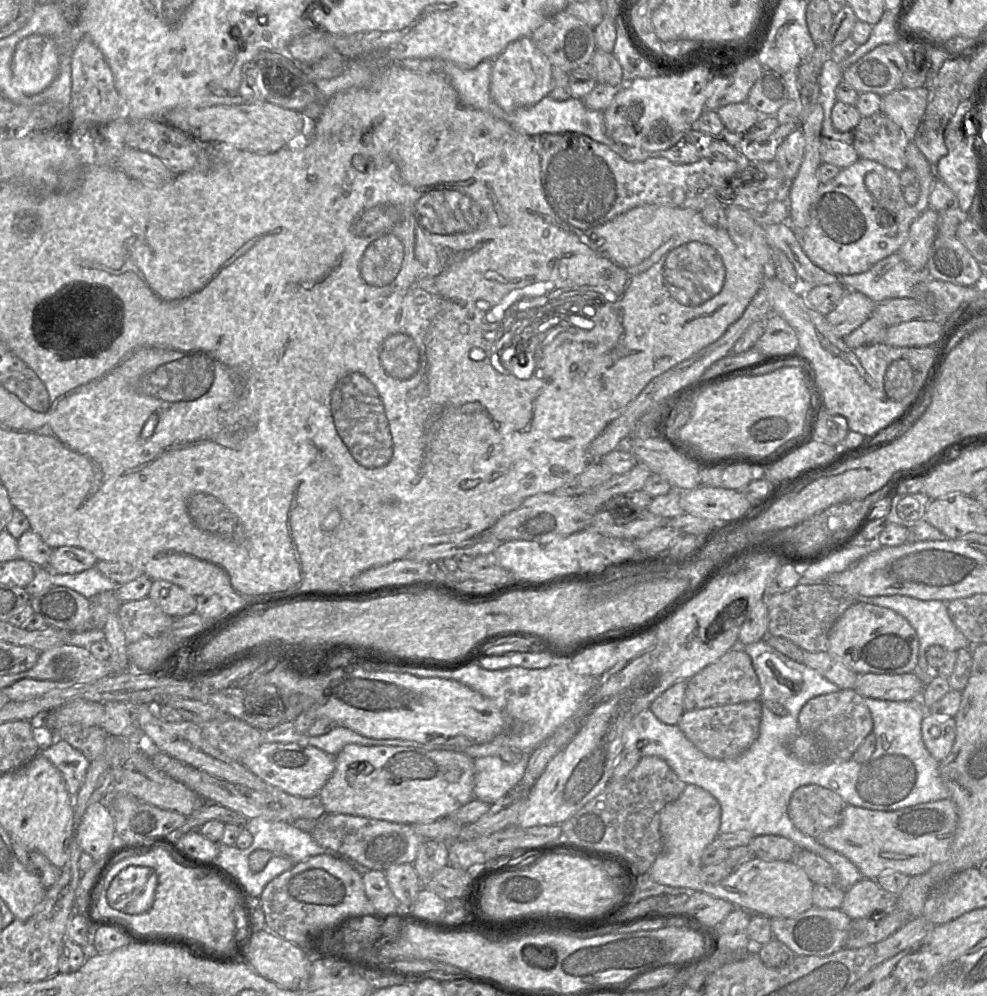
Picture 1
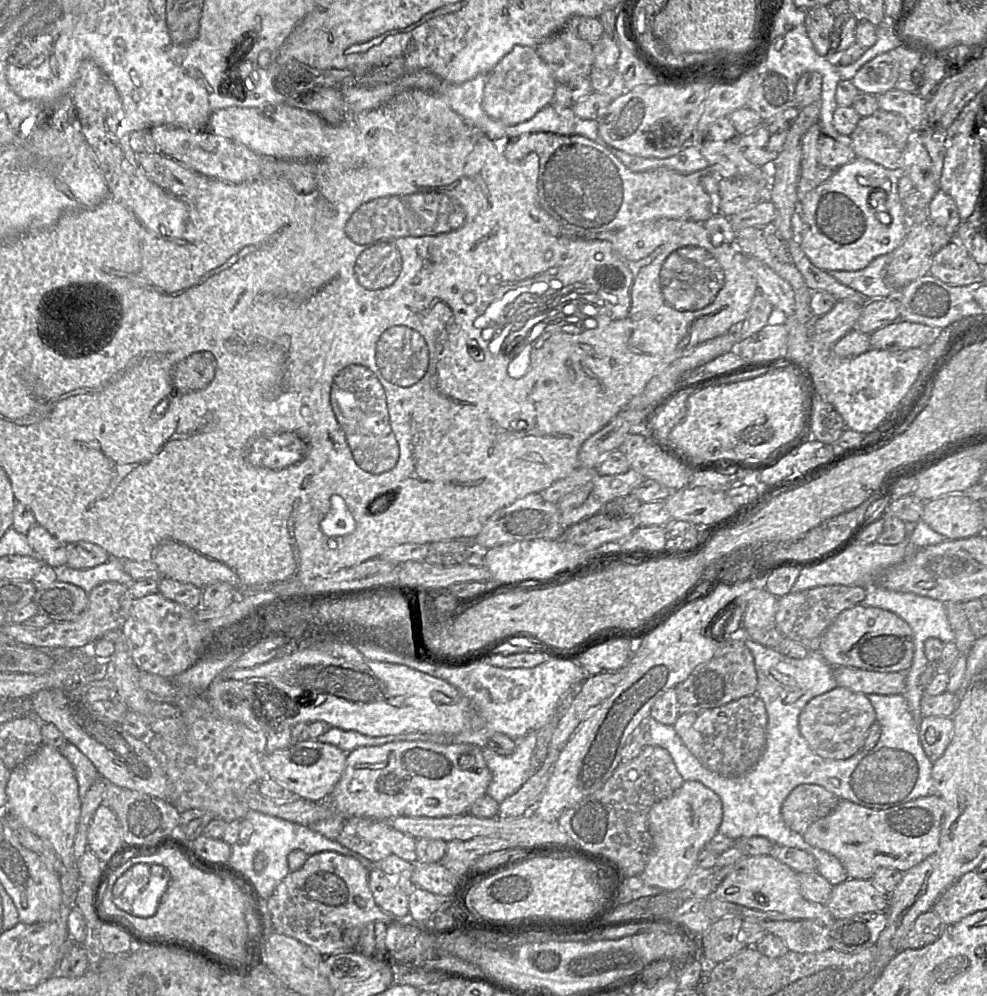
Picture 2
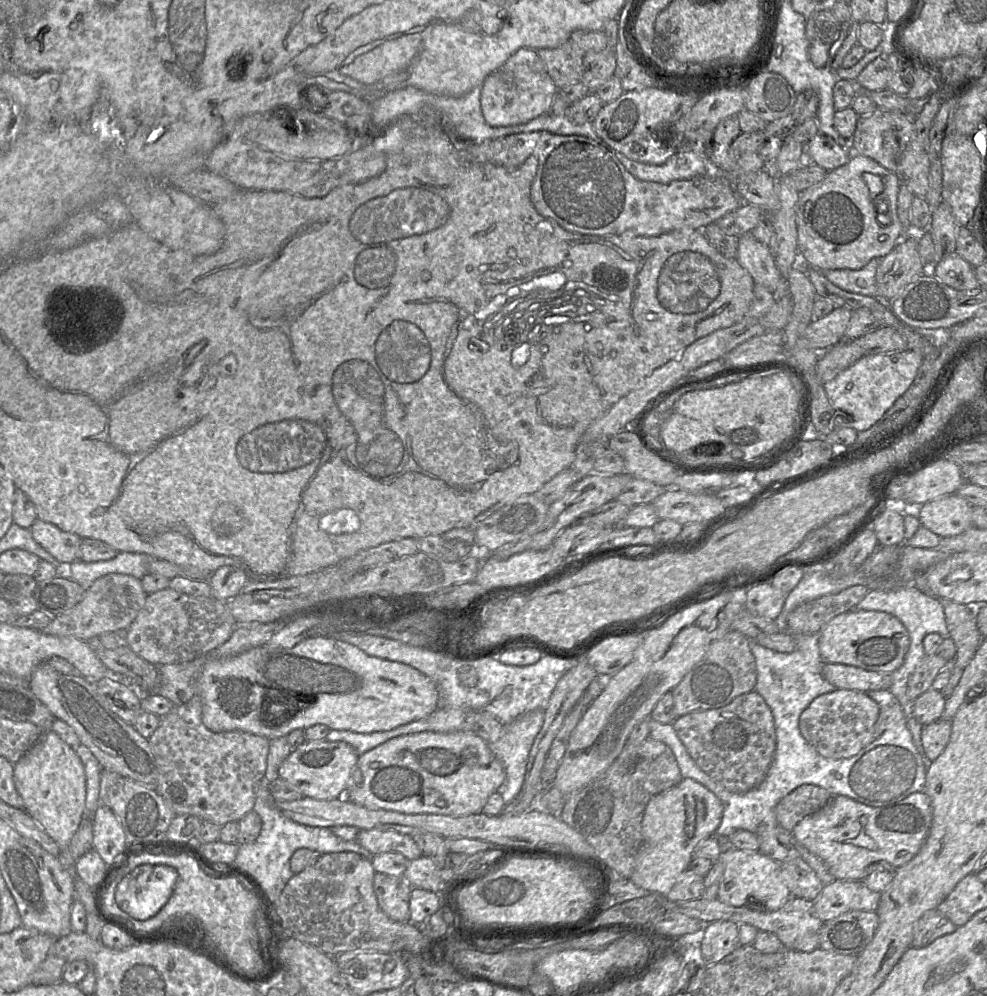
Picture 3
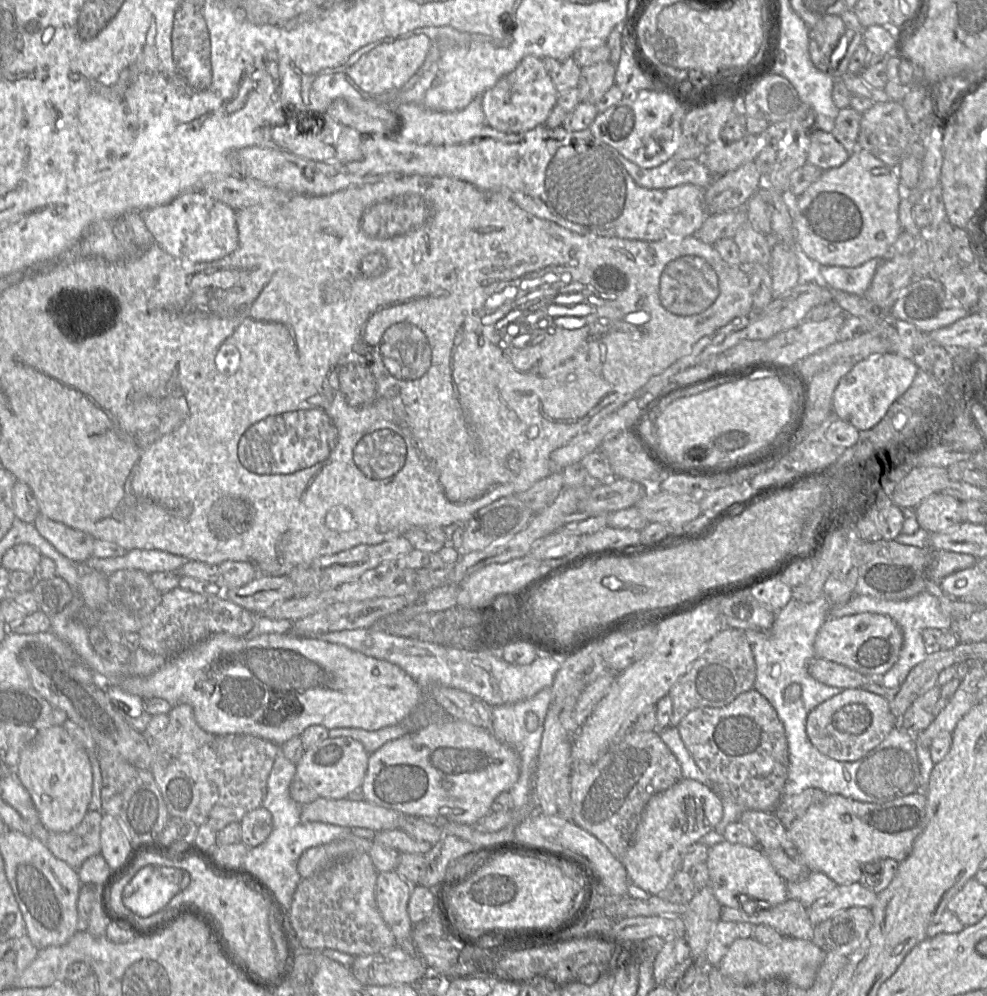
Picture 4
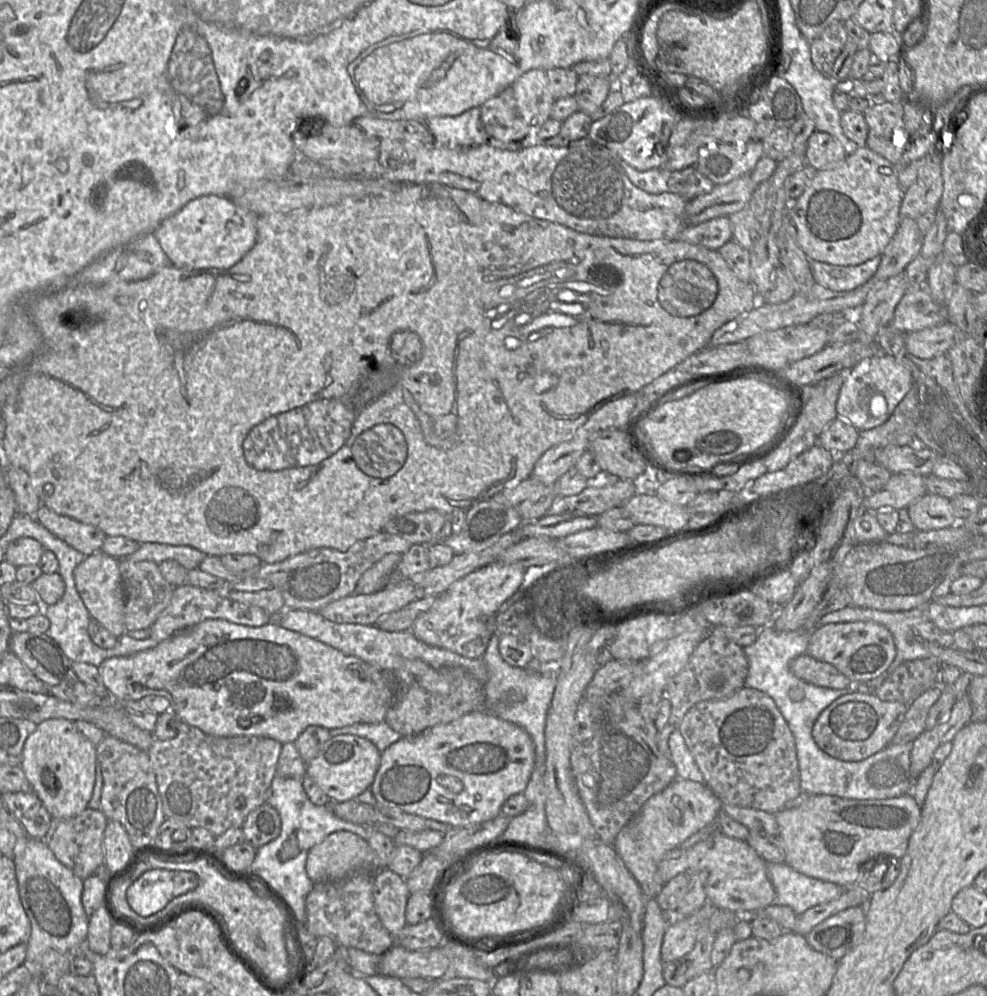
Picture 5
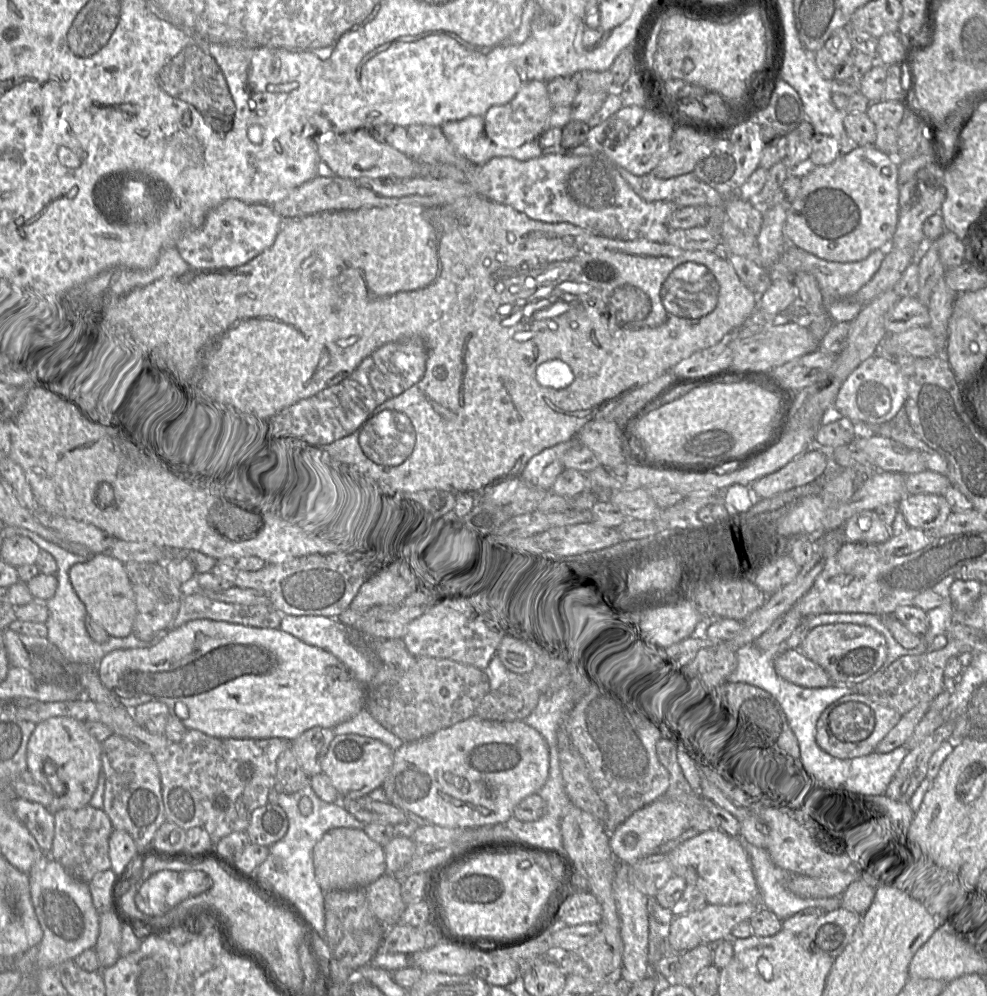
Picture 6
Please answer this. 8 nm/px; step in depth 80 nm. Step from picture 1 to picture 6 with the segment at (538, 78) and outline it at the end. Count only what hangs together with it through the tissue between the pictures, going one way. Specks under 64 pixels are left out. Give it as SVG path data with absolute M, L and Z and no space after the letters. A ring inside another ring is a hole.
M533 80L524 84L515 97L503 105L490 107L484 118L484 129L488 138L496 145L504 148L517 148L523 144L537 140L546 130L546 121L552 110L547 82Z

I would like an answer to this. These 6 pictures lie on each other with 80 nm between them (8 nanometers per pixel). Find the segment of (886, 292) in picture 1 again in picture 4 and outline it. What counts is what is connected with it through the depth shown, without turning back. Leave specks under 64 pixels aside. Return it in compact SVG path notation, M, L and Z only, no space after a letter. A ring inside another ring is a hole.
M872 258L856 267L821 265L820 274L830 289L865 295L880 264L881 258Z

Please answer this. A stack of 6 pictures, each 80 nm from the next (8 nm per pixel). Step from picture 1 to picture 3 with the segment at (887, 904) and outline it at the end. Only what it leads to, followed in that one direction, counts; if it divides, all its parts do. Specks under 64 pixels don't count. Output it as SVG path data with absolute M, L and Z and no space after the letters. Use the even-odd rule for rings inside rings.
M834 880L813 901L814 912L822 922L853 910L874 912L880 897L881 893L870 890L862 880Z

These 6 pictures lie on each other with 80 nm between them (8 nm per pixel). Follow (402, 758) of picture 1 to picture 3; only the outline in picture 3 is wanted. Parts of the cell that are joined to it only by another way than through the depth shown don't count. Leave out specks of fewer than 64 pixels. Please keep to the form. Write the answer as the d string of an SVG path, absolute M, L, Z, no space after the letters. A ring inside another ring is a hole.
M470 730L448 733L419 732L390 739L358 757L357 768L362 773L358 786L346 788L344 799L370 810L388 810L403 814L433 814L461 817L481 813L489 796L505 780L502 763L489 744Z

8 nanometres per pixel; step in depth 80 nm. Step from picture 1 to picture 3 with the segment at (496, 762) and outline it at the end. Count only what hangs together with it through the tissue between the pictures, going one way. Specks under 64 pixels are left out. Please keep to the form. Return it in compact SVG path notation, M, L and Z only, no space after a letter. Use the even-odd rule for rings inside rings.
M545 708L536 709L516 718L509 724L503 725L503 735L494 743L488 743L491 751L502 763L505 770L505 780L497 789L505 804L510 803L522 789L528 756L534 740L541 730L545 719Z

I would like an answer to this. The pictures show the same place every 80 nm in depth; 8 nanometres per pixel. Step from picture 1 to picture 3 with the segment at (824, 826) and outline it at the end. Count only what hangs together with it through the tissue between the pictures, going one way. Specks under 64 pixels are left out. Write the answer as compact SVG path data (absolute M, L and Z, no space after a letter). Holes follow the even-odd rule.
M804 784L786 795L776 807L776 819L780 827L791 832L805 817L822 809L832 795L824 788Z

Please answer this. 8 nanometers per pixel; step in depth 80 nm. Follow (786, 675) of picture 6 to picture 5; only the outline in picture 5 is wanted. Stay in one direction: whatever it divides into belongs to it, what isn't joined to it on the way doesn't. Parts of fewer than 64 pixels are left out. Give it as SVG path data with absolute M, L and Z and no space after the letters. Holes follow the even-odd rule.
M808 653L794 658L789 663L790 671L799 679L824 688L851 689L854 684L833 665L822 662Z

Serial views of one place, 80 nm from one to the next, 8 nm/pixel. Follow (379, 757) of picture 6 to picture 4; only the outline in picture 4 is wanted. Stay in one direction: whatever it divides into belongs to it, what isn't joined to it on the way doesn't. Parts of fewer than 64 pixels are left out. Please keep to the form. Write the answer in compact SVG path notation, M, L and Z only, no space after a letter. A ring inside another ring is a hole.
M350 737L327 738L304 750L296 766L295 777L310 786L319 797L344 799L361 787L368 766L369 753L362 743Z

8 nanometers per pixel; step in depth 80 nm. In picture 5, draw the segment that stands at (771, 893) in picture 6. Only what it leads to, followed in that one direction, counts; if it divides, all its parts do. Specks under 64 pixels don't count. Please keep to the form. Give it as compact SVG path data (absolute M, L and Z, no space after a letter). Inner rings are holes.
M766 862L766 871L776 893L774 904L789 906L797 915L836 899L843 890L834 883L808 877L785 863Z

